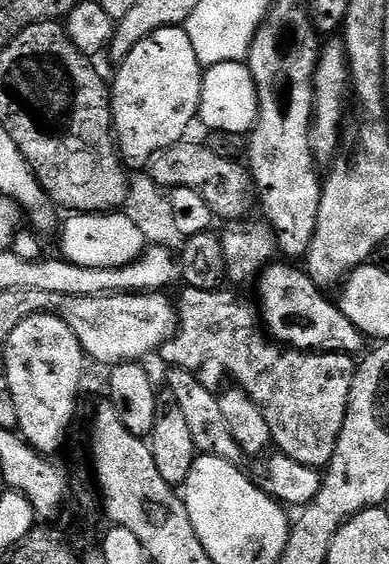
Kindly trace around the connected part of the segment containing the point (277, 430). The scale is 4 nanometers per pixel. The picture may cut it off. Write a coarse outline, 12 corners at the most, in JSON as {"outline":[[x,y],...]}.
{"outline":[[185,286],[168,367],[224,378],[279,454],[327,468],[357,360],[296,351],[232,291]]}

